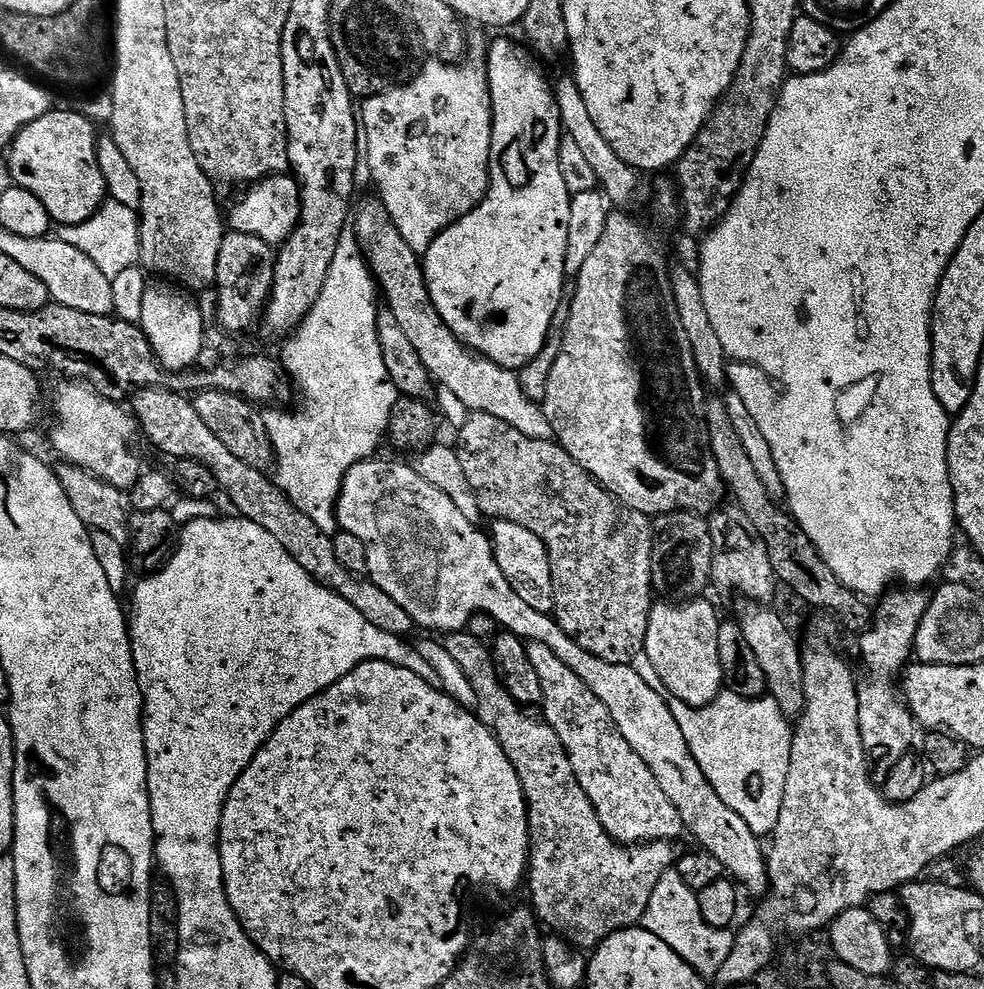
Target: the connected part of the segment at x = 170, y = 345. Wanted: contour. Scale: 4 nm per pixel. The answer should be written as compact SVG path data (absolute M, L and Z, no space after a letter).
M156 280L148 284L145 297L142 298L142 318L139 325L155 352L156 360L169 373L191 369L205 349L205 316L199 303L186 295L188 294L177 285Z

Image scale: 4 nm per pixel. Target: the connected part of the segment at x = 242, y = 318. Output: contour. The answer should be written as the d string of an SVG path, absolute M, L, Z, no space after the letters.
M225 231L222 246L218 250L218 268L214 289L218 294L215 319L229 334L248 332L257 327L262 313L272 295L272 283L276 273L276 257L273 245L262 242L254 234Z

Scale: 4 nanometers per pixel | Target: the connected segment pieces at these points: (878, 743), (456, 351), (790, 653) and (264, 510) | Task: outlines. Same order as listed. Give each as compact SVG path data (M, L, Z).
M900 590L904 592L892 592L889 591L887 595L883 597L879 601L880 605L875 605L874 608L874 619L869 628L867 628L864 633L859 637L860 640L860 652L864 655L864 676L862 672L862 679L858 684L858 726L860 727L860 733L862 734L862 742L864 743L864 751L867 753L869 757L875 758L877 756L878 759L884 760L883 763L885 765L893 764L898 758L902 758L903 756L909 755L913 751L912 743L916 740L916 732L918 733L918 725L916 723L915 718L912 717L912 711L908 709L908 704L903 698L901 689L898 687L898 677L907 669L910 661L914 656L914 649L916 647L916 635L918 634L918 626L922 622L922 618L926 614L926 610L928 609L928 601L930 599L929 593L924 593L927 591L924 590Z
M372 198L372 200L364 200L359 204L360 201L354 208L356 240L364 249L364 258L372 270L379 291L382 293L383 303L394 314L394 318L398 318L398 326L406 333L414 350L418 350L418 355L421 356L422 363L426 366L428 373L432 375L433 381L443 391L445 388L458 403L465 404L469 413L490 414L494 418L506 422L514 430L518 430L518 434L526 434L526 438L552 440L552 427L546 418L543 407L537 401L526 398L520 385L519 375L513 369L498 366L493 360L487 360L485 356L473 352L442 322L442 318L430 298L430 290L426 286L421 257L414 250L410 250L410 246L406 246L402 234L398 234L398 230L382 201L379 198Z
M756 602L741 603L738 623L742 626L742 634L746 634L746 642L750 650L754 650L754 658L758 658L758 666L762 666L762 674L768 683L767 695L778 702L784 715L789 718L799 717L804 711L804 667L802 666L802 644L792 637L790 629L784 625L784 620L776 612L771 612L768 606Z
M166 386L142 388L131 397L130 411L136 418L143 439L145 436L158 451L173 456L173 461L193 460L205 464L210 473L214 474L219 491L228 495L229 502L240 511L237 513L243 519L262 526L266 534L274 534L274 538L282 542L284 549L291 554L294 562L298 562L298 566L302 566L302 570L309 572L324 587L331 588L339 596L346 598L346 602L350 602L350 606L354 606L354 610L358 610L358 614L362 614L366 622L378 626L378 630L386 630L386 634L411 637L414 625L410 614L406 614L406 610L402 610L402 606L398 606L398 602L394 602L394 598L390 598L390 594L386 594L386 590L379 588L370 578L361 578L347 572L334 554L332 536L318 530L318 526L314 526L314 522L310 522L310 518L306 518L306 514L302 514L298 506L291 504L267 471L237 458L206 427L206 422L198 418L195 403L185 393L172 392Z

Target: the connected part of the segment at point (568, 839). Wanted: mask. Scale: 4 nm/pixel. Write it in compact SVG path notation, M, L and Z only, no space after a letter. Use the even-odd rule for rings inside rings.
M467 630L449 632L443 637L443 646L450 650L454 662L462 666L470 686L474 686L476 699L475 713L486 727L498 738L506 758L514 766L524 787L524 800L528 803L528 870L526 888L532 891L530 905L536 912L539 923L551 930L557 937L568 941L581 950L595 950L610 934L621 932L623 928L639 925L650 902L654 886L662 874L673 871L678 859L677 845L671 840L655 840L649 844L619 844L602 826L586 790L578 782L572 763L565 752L558 734L547 720L539 715L531 716L527 707L516 703L504 689L500 675L496 673L496 663L492 661L489 645L474 638Z

